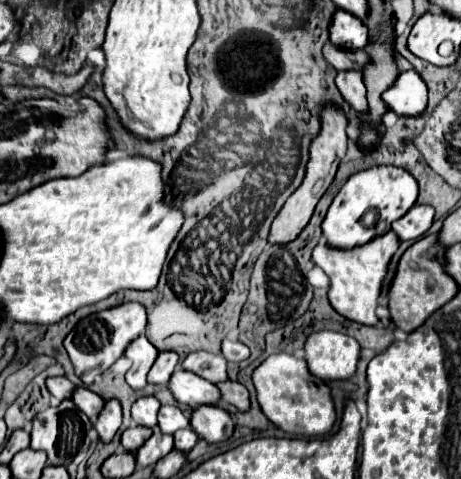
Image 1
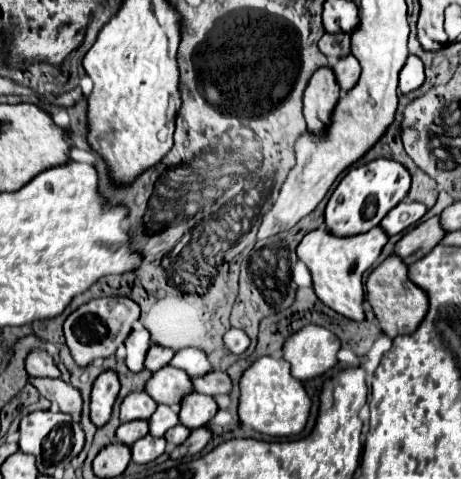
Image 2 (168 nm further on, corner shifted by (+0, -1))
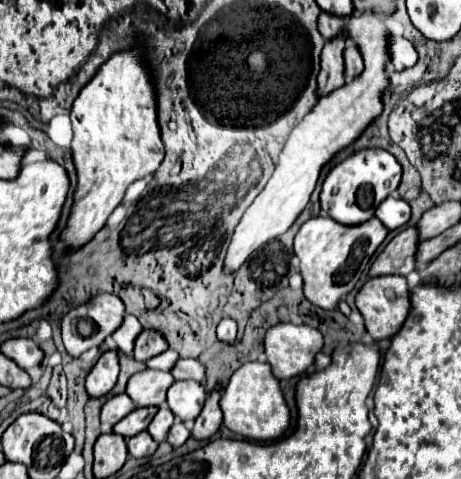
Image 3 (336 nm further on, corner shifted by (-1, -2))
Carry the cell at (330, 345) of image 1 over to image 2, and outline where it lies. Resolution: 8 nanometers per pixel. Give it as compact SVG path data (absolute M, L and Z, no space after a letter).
M307 325L285 341L285 359L291 363L293 377L309 381L331 371L337 361L341 341L329 329Z

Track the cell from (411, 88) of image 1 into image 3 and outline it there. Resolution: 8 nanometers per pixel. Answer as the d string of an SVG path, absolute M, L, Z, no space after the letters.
M394 34L388 36L388 56L390 56L390 64L396 70L410 68L418 60L414 46L404 36L394 36Z

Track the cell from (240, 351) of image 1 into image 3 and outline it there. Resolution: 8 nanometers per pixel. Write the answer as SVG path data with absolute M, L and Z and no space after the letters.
M224 316L216 328L216 334L218 334L218 340L222 340L222 342L228 342L228 344L236 342L236 322L232 318Z

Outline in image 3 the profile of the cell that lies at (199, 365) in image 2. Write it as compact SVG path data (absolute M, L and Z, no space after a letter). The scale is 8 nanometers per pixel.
M166 350L150 360L146 360L146 368L152 368L152 370L170 370L174 366L174 360L178 360L180 356L174 354L172 350Z

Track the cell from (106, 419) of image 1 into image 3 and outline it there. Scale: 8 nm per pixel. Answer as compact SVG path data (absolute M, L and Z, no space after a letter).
M106 350L100 354L98 362L86 376L86 390L90 396L104 396L108 394L118 378L118 354L114 350Z

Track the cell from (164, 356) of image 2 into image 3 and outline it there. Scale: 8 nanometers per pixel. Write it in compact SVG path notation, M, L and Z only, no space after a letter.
M142 330L134 340L134 358L140 362L146 362L164 350L168 350L168 342L158 330Z

